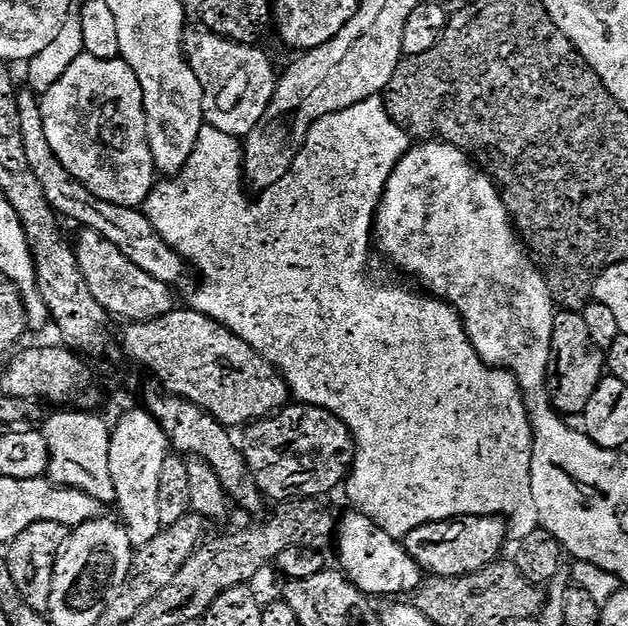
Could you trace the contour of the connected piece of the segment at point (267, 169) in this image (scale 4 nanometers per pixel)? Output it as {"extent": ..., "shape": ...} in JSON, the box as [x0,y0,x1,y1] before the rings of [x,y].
{"extent":[241,42,400,192],"shape":[[[327,42],[315,50],[300,53],[296,58],[299,59],[284,74],[282,71],[278,75],[271,103],[269,108],[265,108],[265,116],[257,120],[253,132],[245,135],[241,146],[242,177],[246,185],[251,185],[255,190],[267,192],[278,187],[279,181],[287,173],[292,173],[313,124],[325,116],[353,108],[353,104],[361,104],[361,100],[382,95],[400,63],[394,53],[373,58],[336,58]]]}

